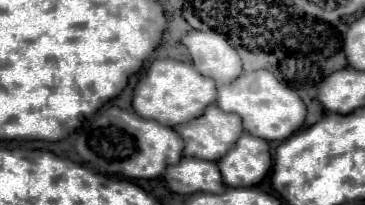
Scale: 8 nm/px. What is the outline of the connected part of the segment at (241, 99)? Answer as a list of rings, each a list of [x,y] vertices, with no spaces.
[[[260,69],[240,75],[232,85],[218,87],[216,105],[226,113],[236,113],[244,121],[244,131],[268,141],[284,141],[296,133],[306,119],[306,105],[300,95],[288,85],[280,83],[274,73]]]

